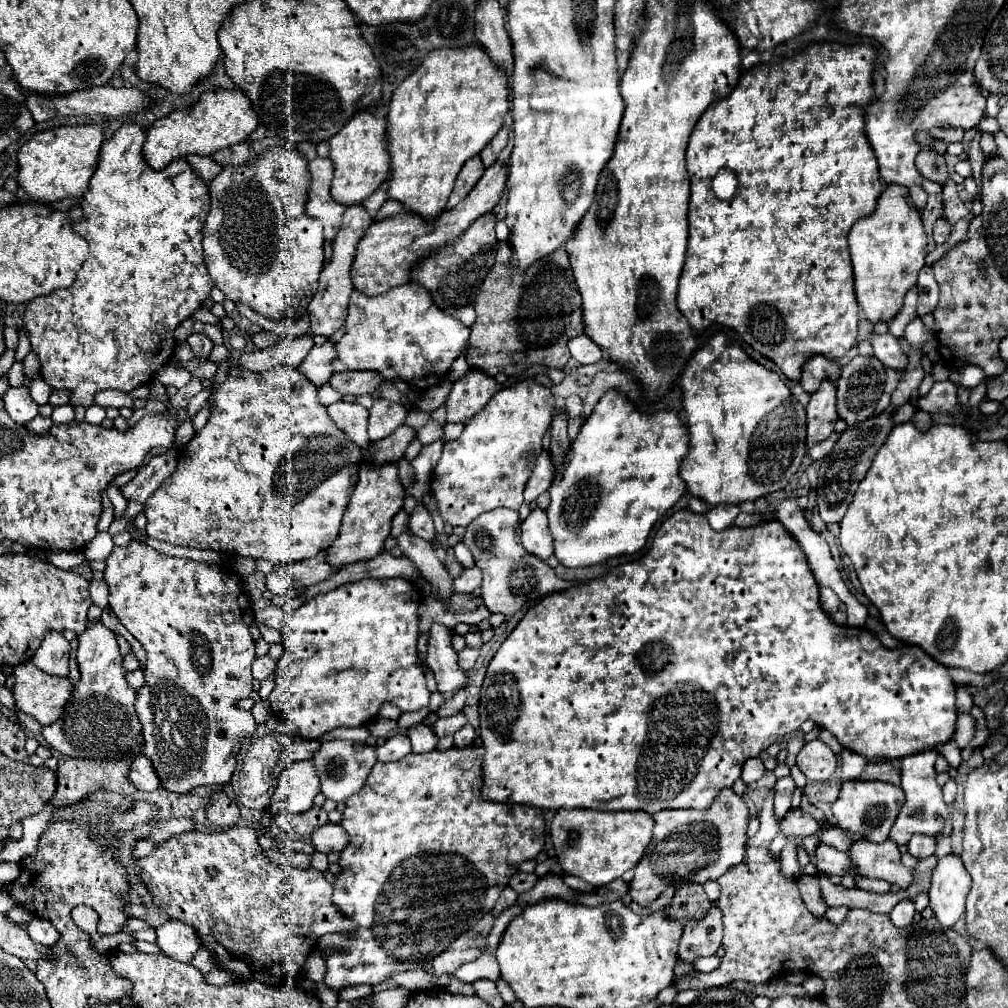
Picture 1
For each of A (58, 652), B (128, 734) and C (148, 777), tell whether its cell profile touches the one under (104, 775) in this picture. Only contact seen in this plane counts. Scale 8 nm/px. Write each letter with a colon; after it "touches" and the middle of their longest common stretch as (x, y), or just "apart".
A: apart
B: touches (99, 759)
C: touches (128, 778)

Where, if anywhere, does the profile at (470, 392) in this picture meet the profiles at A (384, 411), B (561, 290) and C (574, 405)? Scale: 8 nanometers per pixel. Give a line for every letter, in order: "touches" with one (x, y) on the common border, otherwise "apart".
A: apart
B: touches (481, 372)
C: apart

